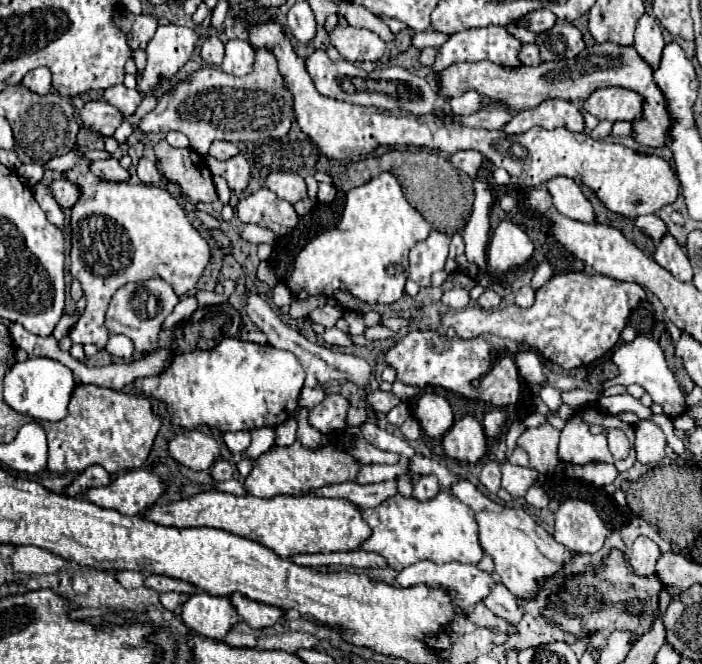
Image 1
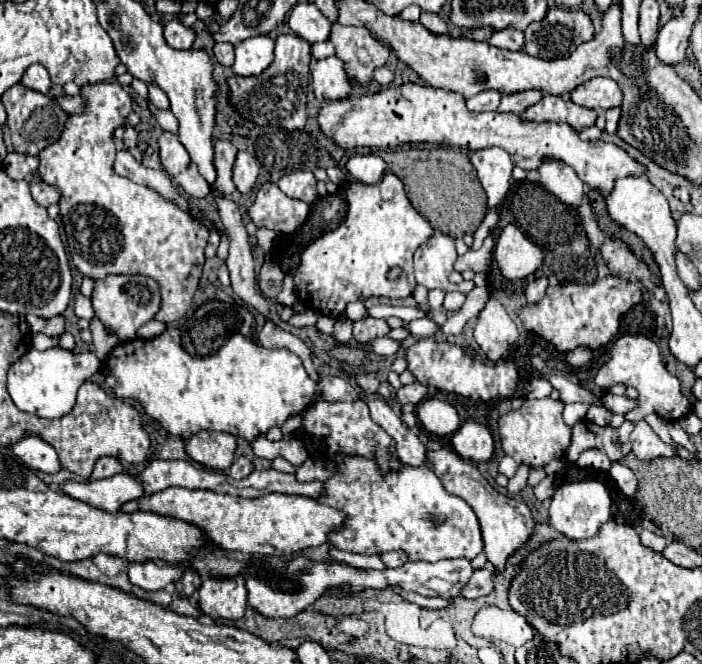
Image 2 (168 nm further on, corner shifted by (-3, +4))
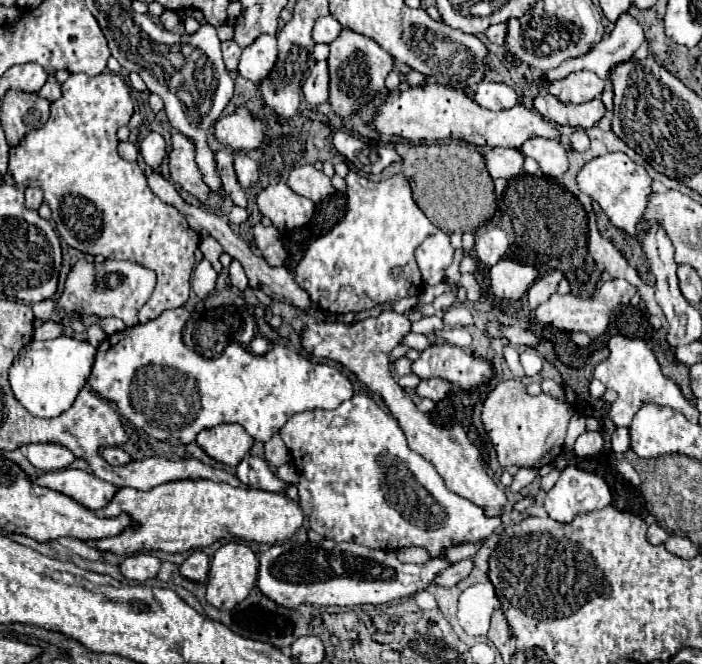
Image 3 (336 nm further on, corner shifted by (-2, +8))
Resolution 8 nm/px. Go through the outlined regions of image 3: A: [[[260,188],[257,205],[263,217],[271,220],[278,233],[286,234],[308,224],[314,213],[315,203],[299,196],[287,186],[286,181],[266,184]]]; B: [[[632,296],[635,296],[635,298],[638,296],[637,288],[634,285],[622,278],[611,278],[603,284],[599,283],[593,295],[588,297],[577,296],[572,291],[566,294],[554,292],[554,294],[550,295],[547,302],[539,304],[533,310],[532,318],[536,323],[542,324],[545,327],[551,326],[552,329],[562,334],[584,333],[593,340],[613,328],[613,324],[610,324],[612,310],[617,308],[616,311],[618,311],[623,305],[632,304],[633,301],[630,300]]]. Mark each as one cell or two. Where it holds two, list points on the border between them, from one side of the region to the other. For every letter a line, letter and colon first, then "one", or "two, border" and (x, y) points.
A: one
B: one

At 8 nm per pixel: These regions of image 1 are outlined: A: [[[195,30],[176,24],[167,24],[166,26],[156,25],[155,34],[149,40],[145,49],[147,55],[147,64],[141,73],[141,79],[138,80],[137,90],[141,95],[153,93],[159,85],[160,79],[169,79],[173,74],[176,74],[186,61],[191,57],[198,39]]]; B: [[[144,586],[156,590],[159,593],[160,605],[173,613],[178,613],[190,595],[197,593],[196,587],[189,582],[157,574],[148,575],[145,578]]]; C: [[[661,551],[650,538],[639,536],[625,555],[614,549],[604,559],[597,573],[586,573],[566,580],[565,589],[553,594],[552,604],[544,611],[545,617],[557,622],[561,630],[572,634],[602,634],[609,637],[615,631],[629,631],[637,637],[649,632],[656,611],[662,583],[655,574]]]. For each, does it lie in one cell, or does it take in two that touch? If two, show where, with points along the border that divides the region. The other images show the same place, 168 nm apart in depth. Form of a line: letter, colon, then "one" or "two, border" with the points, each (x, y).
A: one
B: two, border (159, 593), (175, 591), (184, 593), (188, 597)
C: two, border (625, 555), (624, 558), (627, 564), (636, 573), (644, 577), (654, 573)

